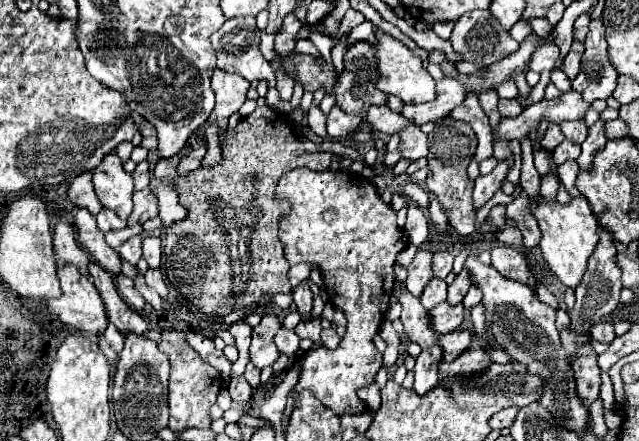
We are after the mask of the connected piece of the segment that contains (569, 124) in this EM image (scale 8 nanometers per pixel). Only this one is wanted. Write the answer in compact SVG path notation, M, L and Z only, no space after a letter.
M565 121L561 123L561 129L565 133L565 137L573 143L583 143L587 139L587 125L585 121Z

